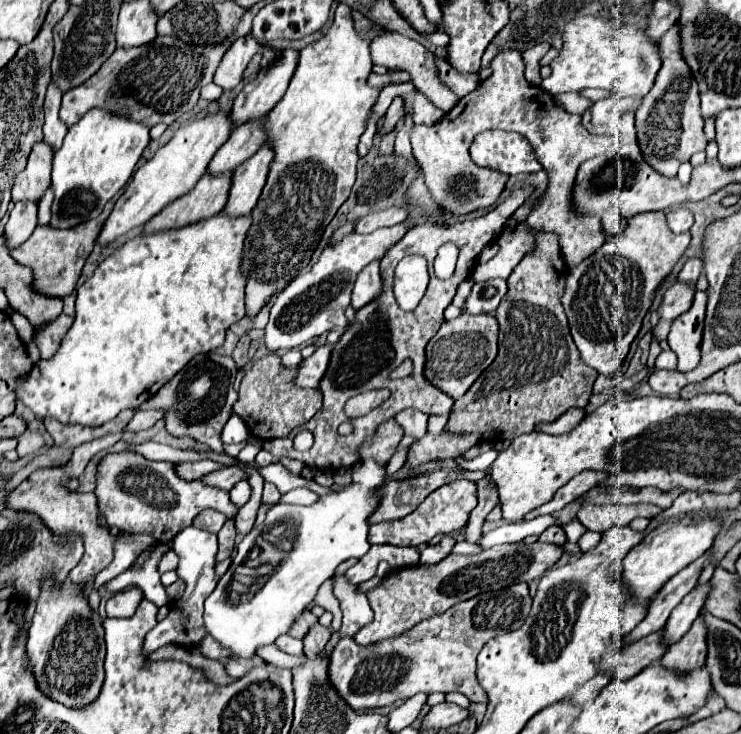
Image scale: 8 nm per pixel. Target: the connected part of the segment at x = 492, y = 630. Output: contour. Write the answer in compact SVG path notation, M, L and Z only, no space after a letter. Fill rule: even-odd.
M520 582L520 584L514 584L500 592L486 592L472 600L460 602L460 604L456 604L456 608L450 608L448 612L444 612L440 616L432 616L428 620L418 622L402 636L388 638L388 640L382 640L382 642L376 642L370 646L358 646L354 642L354 638L344 636L338 640L338 644L334 646L332 656L330 656L332 686L354 710L388 706L388 704L394 704L400 700L408 700L418 692L424 692L424 694L460 692L470 702L486 702L488 698L484 696L484 690L480 688L480 684L476 680L476 656L490 638L506 632L508 628L510 630L520 628L530 612L530 604L532 604L532 598L528 594L528 584Z

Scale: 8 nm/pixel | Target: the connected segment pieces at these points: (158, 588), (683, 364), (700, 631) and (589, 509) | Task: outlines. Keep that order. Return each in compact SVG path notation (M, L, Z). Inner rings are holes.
M172 542L158 544L156 552L148 560L144 560L144 564L140 568L126 570L124 574L106 582L108 590L120 592L128 586L138 586L138 588L142 588L142 592L146 592L146 596L152 604L156 604L158 608L166 606L170 600L168 600L168 594L164 590L164 586L160 584L160 574L158 574L158 562L160 562L160 558L164 556L166 550L172 550Z
M696 290L692 308L680 314L670 328L668 344L678 356L676 372L688 372L700 362L700 342L704 332L704 314L706 314L707 293Z
M696 618L692 628L674 644L668 648L668 652L662 656L662 664L676 670L696 670L702 668L706 662L706 622L702 618Z
M586 504L582 506L576 515L580 523L586 529L593 532L603 532L616 526L616 524L630 524L634 518L654 518L662 510L654 504L636 504L636 506L622 506L622 504Z

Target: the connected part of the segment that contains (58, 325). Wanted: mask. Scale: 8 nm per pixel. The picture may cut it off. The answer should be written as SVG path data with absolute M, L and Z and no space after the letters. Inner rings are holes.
M60 314L52 324L48 324L48 328L42 328L40 332L36 332L38 350L44 360L50 360L56 354L56 350L60 346L60 338L70 330L72 324L74 324L72 316Z

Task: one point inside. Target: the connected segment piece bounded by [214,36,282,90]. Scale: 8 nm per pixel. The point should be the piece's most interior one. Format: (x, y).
(229, 73)

